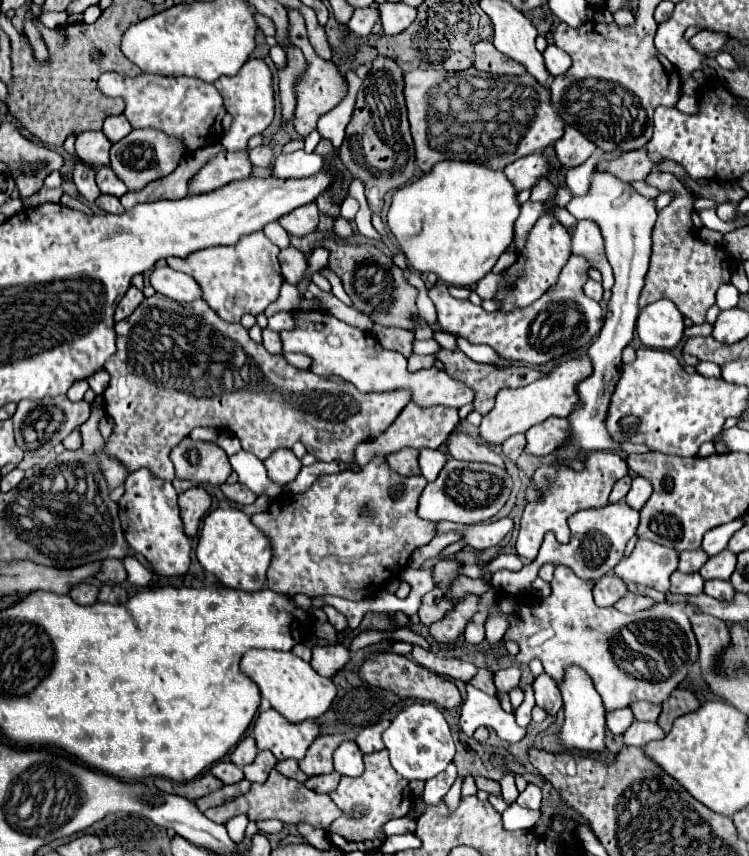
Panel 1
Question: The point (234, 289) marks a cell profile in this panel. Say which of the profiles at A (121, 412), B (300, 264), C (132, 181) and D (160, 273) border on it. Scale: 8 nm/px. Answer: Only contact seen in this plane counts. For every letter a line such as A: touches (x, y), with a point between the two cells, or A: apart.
A: touches (216, 313)
B: touches (279, 265)
C: apart
D: touches (189, 275)

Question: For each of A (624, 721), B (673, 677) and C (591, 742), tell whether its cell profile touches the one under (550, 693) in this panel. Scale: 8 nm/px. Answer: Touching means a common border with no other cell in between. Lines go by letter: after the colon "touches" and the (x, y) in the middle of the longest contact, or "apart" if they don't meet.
A: apart
B: touches (551, 677)
C: touches (560, 694)

